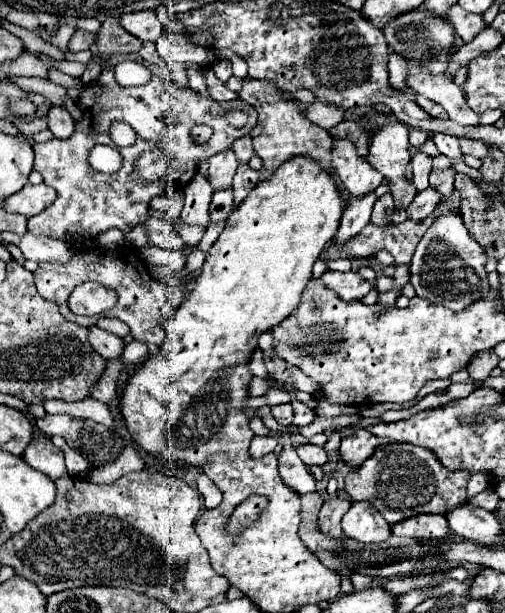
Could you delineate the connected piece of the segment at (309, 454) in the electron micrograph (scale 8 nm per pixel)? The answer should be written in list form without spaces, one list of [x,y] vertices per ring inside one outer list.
[[[300,445],[296,447],[296,453],[298,457],[306,463],[306,465],[324,465],[326,463],[326,451],[324,447],[318,447],[318,445]]]

